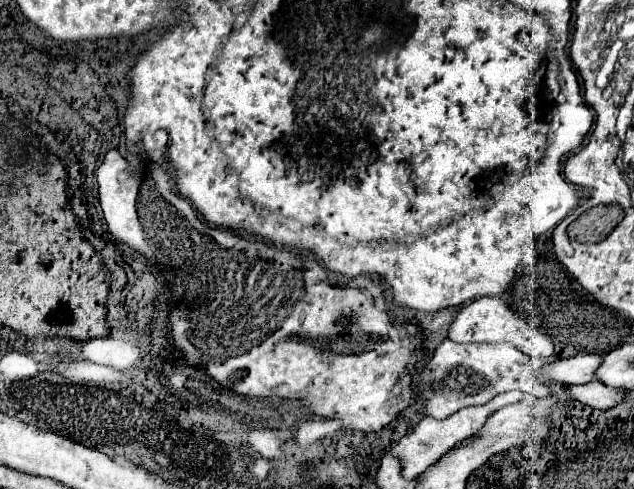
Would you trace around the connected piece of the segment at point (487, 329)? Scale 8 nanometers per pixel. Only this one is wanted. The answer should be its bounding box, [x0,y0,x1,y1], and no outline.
[448,298,554,358]

